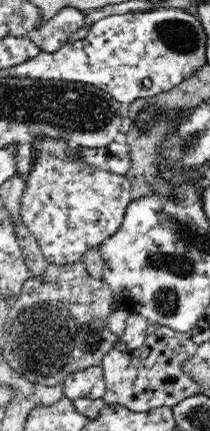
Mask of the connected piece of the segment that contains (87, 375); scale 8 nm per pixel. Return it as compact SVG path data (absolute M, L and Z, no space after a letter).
M102 365L91 366L69 374L62 382L63 396L73 400L76 398L93 399L104 395L106 384L103 376Z

